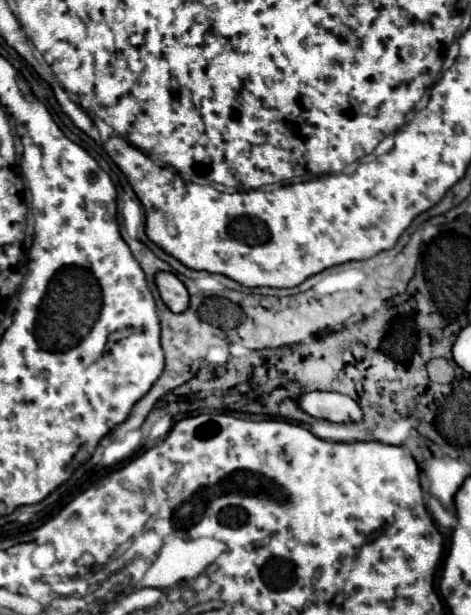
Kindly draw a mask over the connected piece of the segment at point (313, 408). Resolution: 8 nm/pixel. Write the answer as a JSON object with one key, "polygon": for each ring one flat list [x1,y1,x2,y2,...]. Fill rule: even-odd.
{"polygon":[[306,392,296,398,296,404,306,414,330,422,358,422,362,418,360,406,340,392]]}

